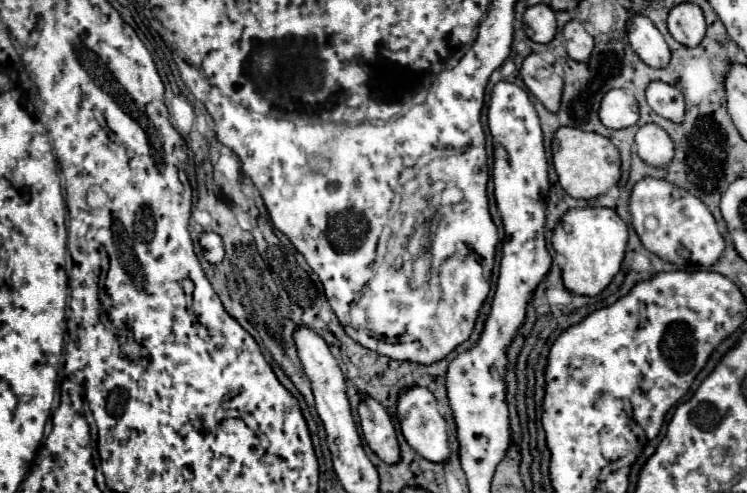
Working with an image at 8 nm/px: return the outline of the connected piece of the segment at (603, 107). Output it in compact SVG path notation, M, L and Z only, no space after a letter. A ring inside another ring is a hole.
M610 90L604 94L598 110L600 122L608 128L628 128L638 122L638 102L626 90Z

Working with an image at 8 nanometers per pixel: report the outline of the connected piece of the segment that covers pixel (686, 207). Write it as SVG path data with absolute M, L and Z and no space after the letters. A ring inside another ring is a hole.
M642 178L634 184L630 192L630 214L632 226L642 240L644 248L654 252L666 262L682 264L678 256L678 248L686 248L690 252L690 262L700 266L712 266L724 252L724 238L718 232L716 220L710 210L698 200L690 196L684 188L670 184L668 180L658 178Z

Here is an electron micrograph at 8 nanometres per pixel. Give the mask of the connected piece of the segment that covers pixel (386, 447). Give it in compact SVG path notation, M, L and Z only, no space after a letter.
M368 394L360 396L362 400L358 406L358 416L364 440L378 456L382 456L382 460L386 460L386 464L394 464L394 460L398 460L398 440L392 420L378 400Z

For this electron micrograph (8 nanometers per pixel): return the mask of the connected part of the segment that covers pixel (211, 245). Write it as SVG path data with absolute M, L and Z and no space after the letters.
M204 232L200 236L200 246L204 250L204 258L210 264L218 264L224 258L224 246L222 246L222 238L214 232Z

